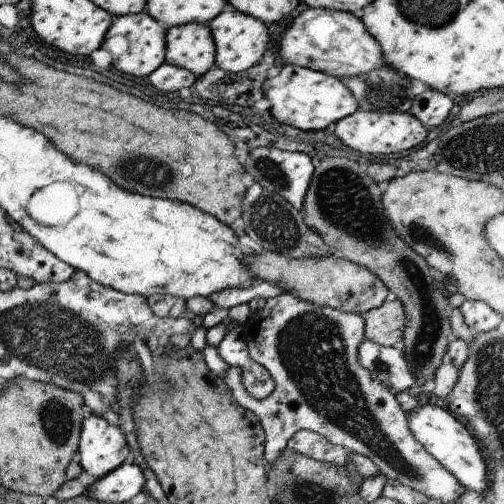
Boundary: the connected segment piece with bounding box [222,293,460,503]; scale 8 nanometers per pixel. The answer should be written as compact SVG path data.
M282 294L266 301L258 312L256 326L247 335L247 346L253 360L270 372L275 382L274 391L258 400L246 392L242 385L241 369L228 367L222 380L233 391L233 397L246 410L253 412L265 430L266 470L281 455L288 442L299 430L308 429L321 434L331 443L343 446L348 453L362 454L370 458L385 477L398 480L413 489L422 491L429 500L459 502L457 478L448 472L419 443L408 426L407 414L402 411L392 392L382 381L375 379L360 363L358 349L365 338L365 321L359 314L343 313L332 306L318 306L292 294Z

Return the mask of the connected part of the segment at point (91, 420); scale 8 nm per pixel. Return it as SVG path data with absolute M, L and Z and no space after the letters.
M90 413L81 426L81 468L90 476L99 479L108 476L124 464L130 448L120 427L113 426L104 417Z

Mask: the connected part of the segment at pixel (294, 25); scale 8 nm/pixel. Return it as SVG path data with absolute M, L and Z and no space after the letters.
M308 7L288 24L280 41L276 41L275 50L288 64L321 70L339 79L366 76L371 70L390 67L383 61L382 49L365 23L357 15L346 11Z

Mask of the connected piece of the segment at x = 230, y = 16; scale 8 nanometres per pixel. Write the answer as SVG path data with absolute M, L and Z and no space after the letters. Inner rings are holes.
M226 4L224 10L206 25L213 31L213 38L216 40L216 66L226 72L241 73L259 63L265 56L270 36L268 36L268 30L262 19L256 20L253 16L244 14L232 5Z

